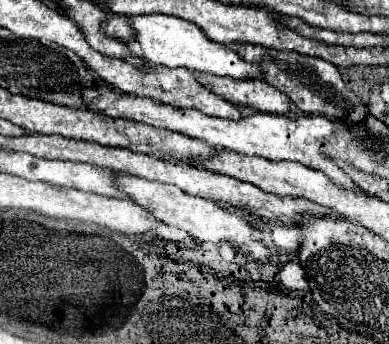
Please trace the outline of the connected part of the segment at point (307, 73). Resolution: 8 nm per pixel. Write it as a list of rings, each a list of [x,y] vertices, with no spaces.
[[[233,45],[233,49],[241,49],[249,61],[261,61],[265,65],[265,81],[269,85],[281,89],[287,93],[287,97],[305,113],[315,113],[315,115],[329,115],[335,119],[341,119],[345,123],[357,123],[361,121],[361,115],[365,115],[365,105],[363,101],[347,89],[347,85],[341,79],[341,73],[335,65],[327,63],[325,59],[319,57],[309,57],[293,51],[275,51],[275,49],[265,49],[259,45]]]

